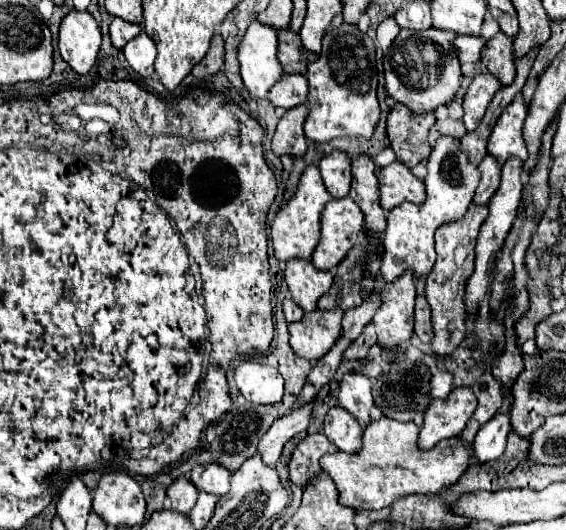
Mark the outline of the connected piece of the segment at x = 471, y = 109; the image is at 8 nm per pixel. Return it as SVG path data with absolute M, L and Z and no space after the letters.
M490 72L478 74L476 78L472 78L466 94L464 94L464 126L468 132L476 130L480 120L486 114L486 108L492 100L492 96L496 94L496 90L500 90L500 80L496 76L492 76Z

